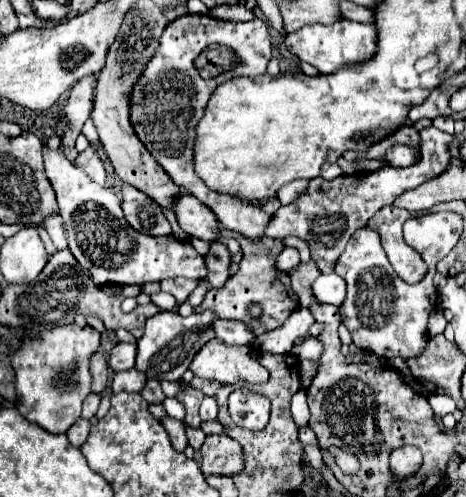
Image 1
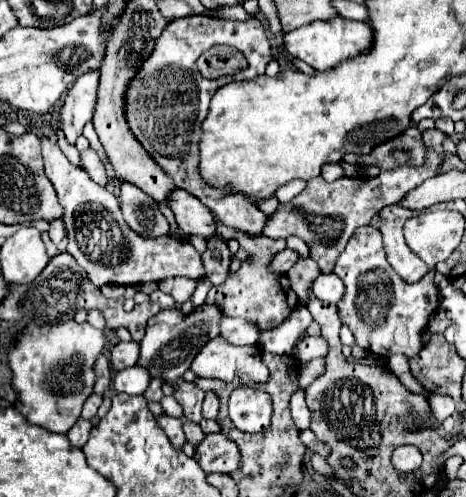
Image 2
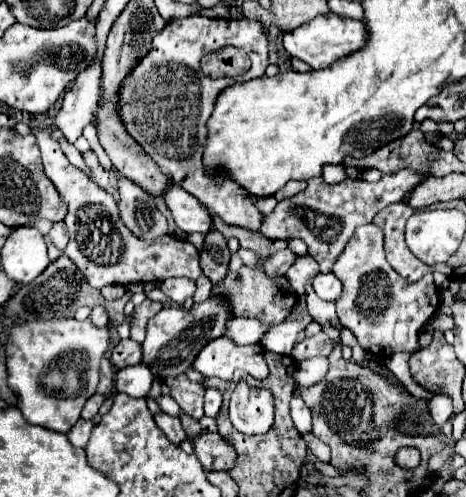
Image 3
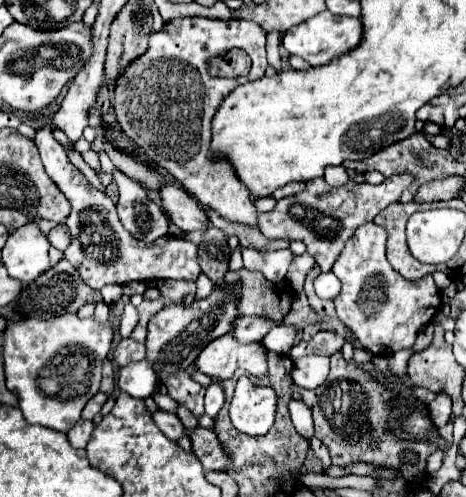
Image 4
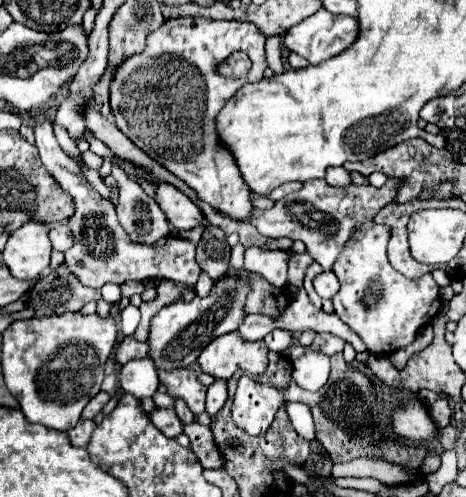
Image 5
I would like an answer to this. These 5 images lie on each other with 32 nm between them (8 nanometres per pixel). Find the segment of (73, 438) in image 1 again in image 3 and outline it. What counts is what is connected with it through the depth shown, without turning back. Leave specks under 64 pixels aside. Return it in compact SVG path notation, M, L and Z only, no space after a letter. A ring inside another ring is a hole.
M80 418L80 420L72 426L72 430L68 432L68 440L72 442L72 446L84 448L86 442L88 442L88 438L90 438L92 428L94 428L92 420L82 420L82 418Z

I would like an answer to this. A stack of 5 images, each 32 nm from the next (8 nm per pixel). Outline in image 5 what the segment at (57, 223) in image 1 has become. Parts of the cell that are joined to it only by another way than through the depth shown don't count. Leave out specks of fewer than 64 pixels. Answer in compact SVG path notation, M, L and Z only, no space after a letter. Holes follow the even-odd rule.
M56 226L50 230L50 240L52 240L52 246L54 250L60 250L60 252L66 252L74 240L72 240L72 230L68 226Z

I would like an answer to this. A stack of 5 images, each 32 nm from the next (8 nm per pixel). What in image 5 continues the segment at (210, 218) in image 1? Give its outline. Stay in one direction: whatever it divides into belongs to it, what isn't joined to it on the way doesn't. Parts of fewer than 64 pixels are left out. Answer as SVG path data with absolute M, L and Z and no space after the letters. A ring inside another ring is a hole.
M156 182L154 188L156 188L154 200L158 202L158 206L162 208L162 212L166 214L168 222L174 228L190 230L190 228L196 228L204 220L202 210L196 208L196 204L172 184Z

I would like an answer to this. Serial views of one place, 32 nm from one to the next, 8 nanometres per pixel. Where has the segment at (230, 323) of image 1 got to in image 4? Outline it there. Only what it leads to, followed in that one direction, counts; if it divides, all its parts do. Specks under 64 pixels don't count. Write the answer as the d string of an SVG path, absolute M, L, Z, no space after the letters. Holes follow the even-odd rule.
M242 316L236 320L236 326L232 330L232 334L242 342L260 342L270 328L274 328L276 324L272 324L272 320L264 320L262 316Z

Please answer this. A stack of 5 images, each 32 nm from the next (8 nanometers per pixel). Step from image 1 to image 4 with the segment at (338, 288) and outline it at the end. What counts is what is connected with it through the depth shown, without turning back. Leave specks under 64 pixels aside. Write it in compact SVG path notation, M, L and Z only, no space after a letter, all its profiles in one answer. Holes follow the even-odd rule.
M332 272L320 274L320 276L314 280L314 290L316 290L316 294L318 294L320 298L332 300L332 298L336 298L338 292L340 292L340 280L338 280Z

